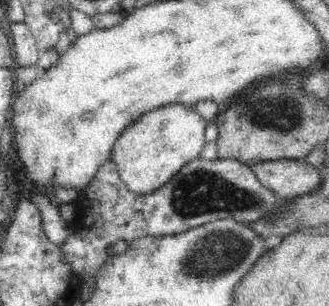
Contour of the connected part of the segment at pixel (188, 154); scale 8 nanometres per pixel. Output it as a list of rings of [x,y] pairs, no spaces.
[[[172,103],[151,110],[126,127],[113,146],[111,159],[124,184],[131,192],[152,194],[166,185],[188,162],[199,159],[207,144],[206,119],[191,106]]]

